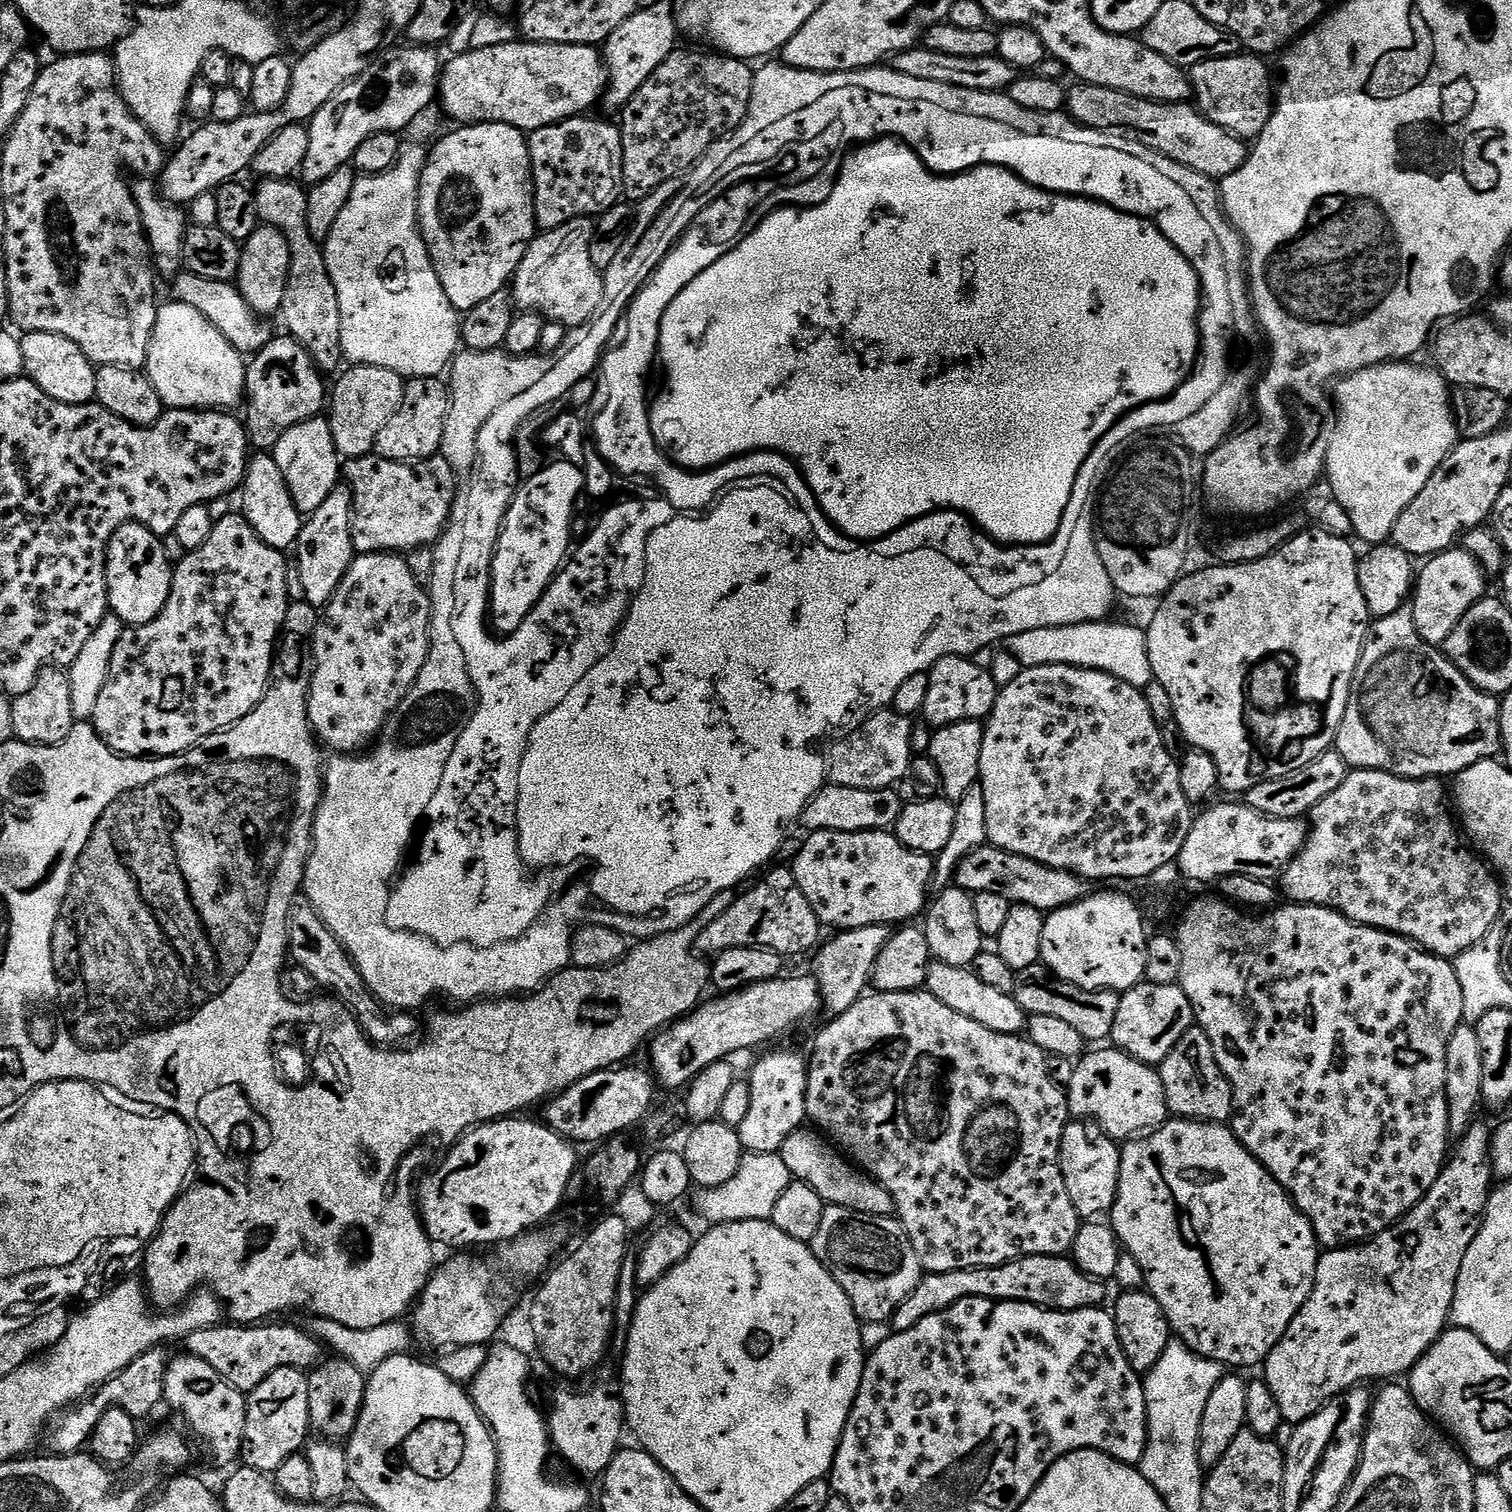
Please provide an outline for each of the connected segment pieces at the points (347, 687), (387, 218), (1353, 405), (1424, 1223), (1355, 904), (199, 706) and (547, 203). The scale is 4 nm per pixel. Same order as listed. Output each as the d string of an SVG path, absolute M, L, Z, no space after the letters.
M361 552L352 558L350 570L342 578L338 590L332 596L332 601L322 609L322 615L316 621L316 629L312 631L310 643L312 646L312 689L308 691L308 722L312 726L312 731L318 737L319 743L325 749L333 748L331 751L336 754L348 754L359 744L368 746L379 737L384 731L384 723L387 722L396 707L406 698L406 694L414 686L415 680L422 672L422 666L427 662L428 651L431 640L431 602L425 585L420 584L410 574L410 566L403 555L395 552Z
M401 143L400 157L390 166L390 170L379 172L373 176L357 175L354 182L354 191L350 194L350 202L338 214L338 222L334 222L334 230L322 242L324 257L326 258L326 270L330 274L330 282L334 282L334 290L338 290L338 310L342 310L342 350L344 360L349 365L359 366L382 366L382 370L394 370L394 374L403 376L408 380L418 378L436 378L441 375L440 371L451 365L454 357L461 351L460 339L461 313L446 298L446 290L442 290L442 282L438 282L438 274L432 265L432 259L428 253L428 247L420 234L420 215L418 214L418 190L420 189L420 175L428 161L429 149L420 144Z
M1389 362L1387 364L1375 364L1369 368L1363 368L1357 372L1350 373L1343 377L1334 388L1334 408L1338 413L1338 419L1332 437L1332 444L1328 448L1328 462L1326 465L1326 481L1332 487L1331 499L1335 503L1342 505L1347 510L1352 519L1352 531L1355 539L1365 540L1365 545L1375 546L1391 541L1394 522L1402 518L1402 510L1422 494L1422 486L1430 482L1434 470L1451 454L1458 441L1461 439L1460 431L1456 428L1456 415L1452 412L1452 397L1450 395L1450 385L1435 367L1419 368L1416 362Z
M1474 1122L1466 1130L1464 1136L1454 1146L1454 1155L1445 1163L1443 1170L1438 1174L1438 1182L1434 1182L1431 1190L1414 1206L1401 1220L1392 1224L1382 1234L1378 1234L1372 1240L1366 1240L1363 1244L1350 1244L1347 1248L1334 1248L1325 1251L1318 1262L1316 1271L1316 1284L1312 1288L1312 1293L1308 1301L1298 1310L1294 1322L1282 1334L1278 1346L1270 1350L1268 1359L1262 1365L1262 1379L1270 1386L1270 1394L1274 1394L1274 1402L1278 1402L1278 1410L1282 1410L1285 1421L1289 1425L1295 1426L1304 1420L1311 1418L1318 1410L1322 1410L1335 1397L1343 1392L1357 1386L1367 1385L1367 1380L1380 1380L1388 1382L1393 1378L1400 1378L1400 1375L1411 1373L1412 1367L1421 1360L1430 1350L1430 1346L1449 1327L1452 1314L1452 1303L1454 1302L1454 1286L1458 1286L1458 1270L1462 1270L1462 1258L1466 1258L1466 1250L1470 1250L1470 1242L1480 1229L1480 1223L1484 1220L1484 1211L1488 1205L1488 1198L1492 1195L1494 1187L1494 1177L1492 1175L1492 1134L1493 1129L1487 1128L1481 1122Z
M1369 768L1349 771L1342 786L1338 786L1338 790L1334 790L1334 794L1322 798L1322 802L1318 802L1318 806L1314 806L1314 810L1310 814L1310 831L1302 850L1286 865L1278 877L1278 888L1283 899L1293 904L1313 904L1319 908L1333 908L1334 911L1342 913L1346 919L1352 920L1355 924L1365 924L1367 928L1381 928L1384 932L1405 936L1426 951L1433 952L1435 956L1457 958L1464 951L1470 950L1501 919L1499 917L1500 907L1505 907L1506 901L1497 873L1466 843L1465 837L1454 819L1453 809L1450 807L1449 789L1447 792L1444 784L1443 779L1434 776L1411 780L1409 776L1395 776L1389 772Z
M242 514L224 516L213 523L210 538L198 546L198 550L187 553L181 564L175 565L172 573L170 594L166 598L166 606L154 618L145 624L125 627L122 638L118 638L118 646L114 646L114 658L110 658L110 670L106 686L102 686L102 694L98 694L98 703L94 706L94 714L90 721L93 728L102 738L107 748L119 752L122 756L133 758L159 758L162 756L178 756L197 747L207 736L232 728L239 720L246 718L262 702L264 693L270 687L272 678L272 658L276 655L278 641L284 631L284 619L290 603L286 590L286 578L290 567L289 561L284 561L285 553L279 548L266 546L262 538L250 526L250 522Z
M592 114L571 116L561 124L551 124L534 130L528 136L528 153L532 163L532 189L534 214L540 232L558 230L571 220L598 218L621 199L622 189L622 138L620 129L608 120L595 120Z

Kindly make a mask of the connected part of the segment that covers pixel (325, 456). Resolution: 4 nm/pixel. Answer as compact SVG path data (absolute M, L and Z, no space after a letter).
M323 415L303 420L286 430L286 434L278 438L270 455L278 462L278 470L282 470L282 478L286 478L290 498L294 498L294 506L301 514L311 514L318 510L318 506L326 502L330 490L334 490L337 484L341 483L342 457L334 446L334 434Z

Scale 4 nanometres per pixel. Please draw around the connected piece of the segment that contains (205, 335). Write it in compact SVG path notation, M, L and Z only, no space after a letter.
M161 303L148 347L146 375L168 408L232 410L246 396L246 360L194 306Z

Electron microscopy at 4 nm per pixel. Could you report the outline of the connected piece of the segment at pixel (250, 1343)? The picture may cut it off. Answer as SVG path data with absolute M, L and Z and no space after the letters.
M221 1322L210 1326L206 1330L194 1330L189 1336L184 1337L182 1344L186 1346L187 1355L202 1358L202 1362L212 1366L218 1374L222 1374L222 1378L230 1386L234 1386L242 1393L253 1392L255 1388L271 1372L279 1368L298 1368L308 1370L313 1367L321 1359L320 1348L321 1341L312 1335L311 1331L295 1328L292 1324L272 1324L276 1322L261 1322L255 1326L237 1326L231 1322Z

